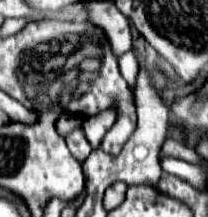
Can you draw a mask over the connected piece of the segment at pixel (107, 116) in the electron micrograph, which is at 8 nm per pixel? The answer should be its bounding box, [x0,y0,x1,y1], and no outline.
[82,110,116,148]

